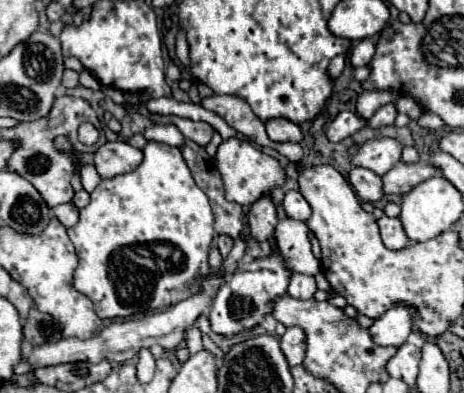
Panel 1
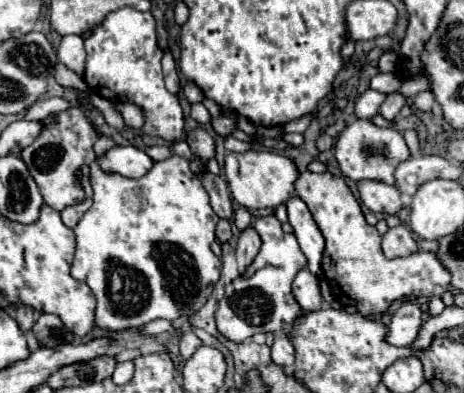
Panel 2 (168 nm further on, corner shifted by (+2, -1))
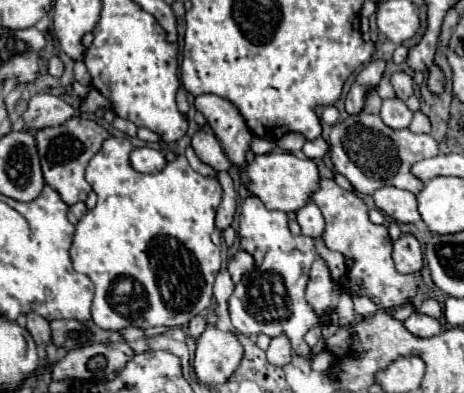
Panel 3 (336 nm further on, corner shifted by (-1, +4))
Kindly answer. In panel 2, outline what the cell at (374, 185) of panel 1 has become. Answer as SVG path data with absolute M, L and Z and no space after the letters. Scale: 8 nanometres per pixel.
M362 179L356 185L358 185L358 193L360 193L362 203L370 211L394 215L402 209L400 191L394 185L388 185L382 181L372 181L372 179Z

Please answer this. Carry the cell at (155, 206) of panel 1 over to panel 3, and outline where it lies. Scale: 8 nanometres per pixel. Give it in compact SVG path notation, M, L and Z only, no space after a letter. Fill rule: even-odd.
M110 137L107 142L103 142L103 148L99 150L99 154L95 154L95 158L89 162L87 166L87 182L91 184L91 188L97 194L97 206L93 210L89 210L77 224L75 224L75 234L73 234L73 242L71 242L71 260L73 260L73 268L77 272L83 272L91 278L91 282L95 284L95 298L93 298L93 306L91 306L91 314L93 314L93 322L103 328L103 330L123 330L129 326L137 326L137 328L153 328L153 326L183 326L189 324L201 310L207 310L211 306L213 300L213 282L215 276L221 268L221 256L219 256L219 246L215 246L211 242L211 232L215 228L215 210L221 204L223 198L223 190L221 184L215 178L205 178L201 174L197 174L185 156L177 156L175 162L169 162L161 172L157 174L139 174L131 168L129 164L129 154L134 149L131 141L127 137L117 138ZM119 284L127 284L127 290L119 290Z

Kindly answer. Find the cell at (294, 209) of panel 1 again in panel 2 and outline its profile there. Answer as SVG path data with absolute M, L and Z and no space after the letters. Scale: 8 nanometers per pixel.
M300 197L288 199L286 209L288 209L288 221L294 227L294 235L300 243L300 249L308 259L308 269L312 273L320 275L322 273L320 259L322 259L322 251L324 251L324 237L322 237L320 229L316 227L312 213L308 211L306 203Z

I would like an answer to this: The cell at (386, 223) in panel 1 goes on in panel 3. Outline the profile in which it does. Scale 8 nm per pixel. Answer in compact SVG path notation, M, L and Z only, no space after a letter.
M403 234L397 242L393 242L393 260L401 274L417 274L425 266L421 246L411 234Z

